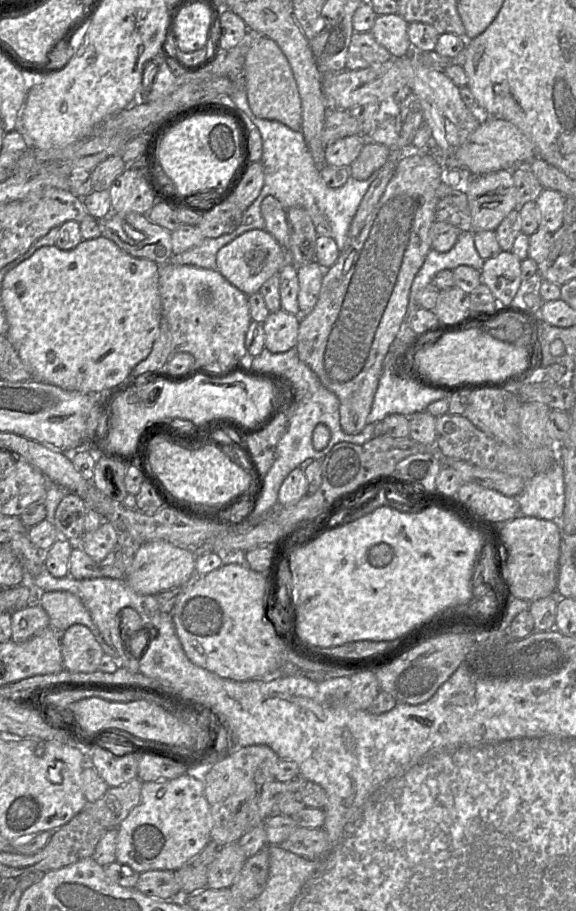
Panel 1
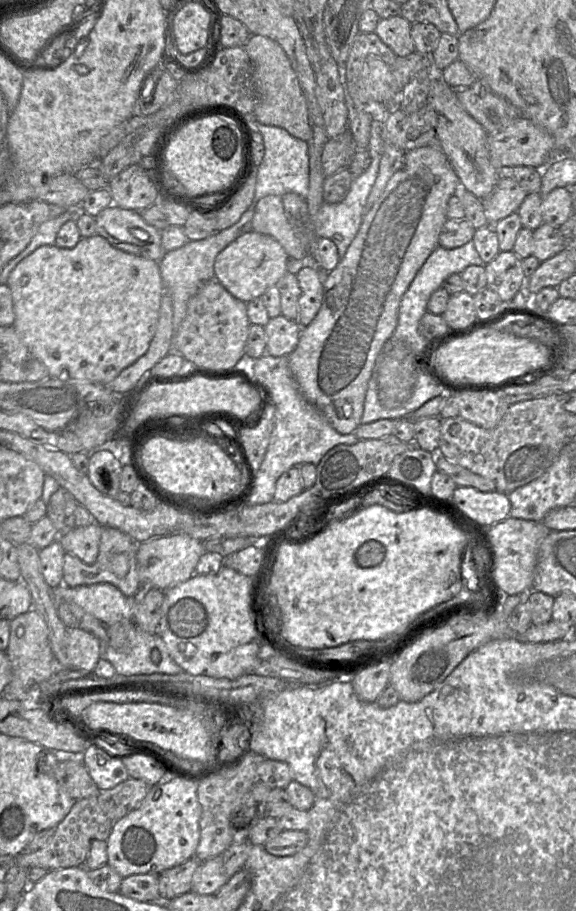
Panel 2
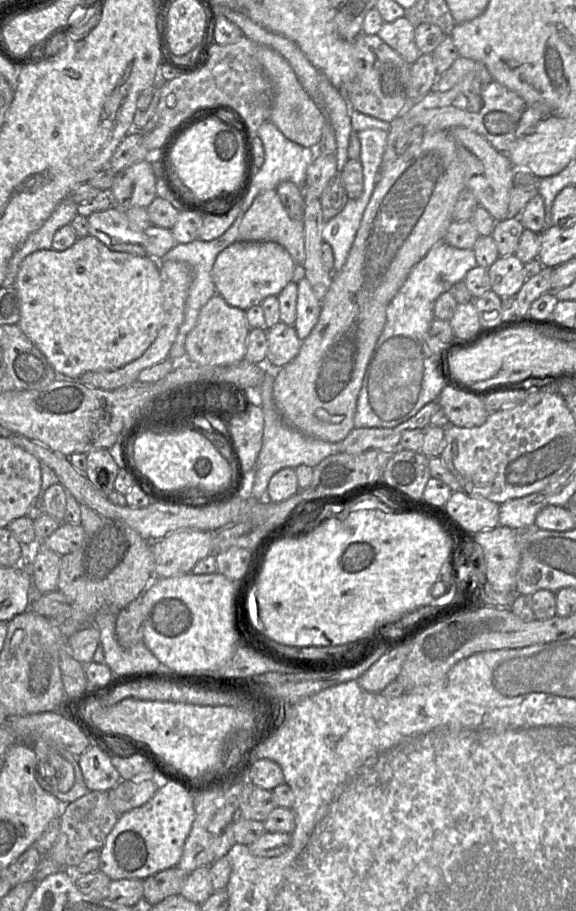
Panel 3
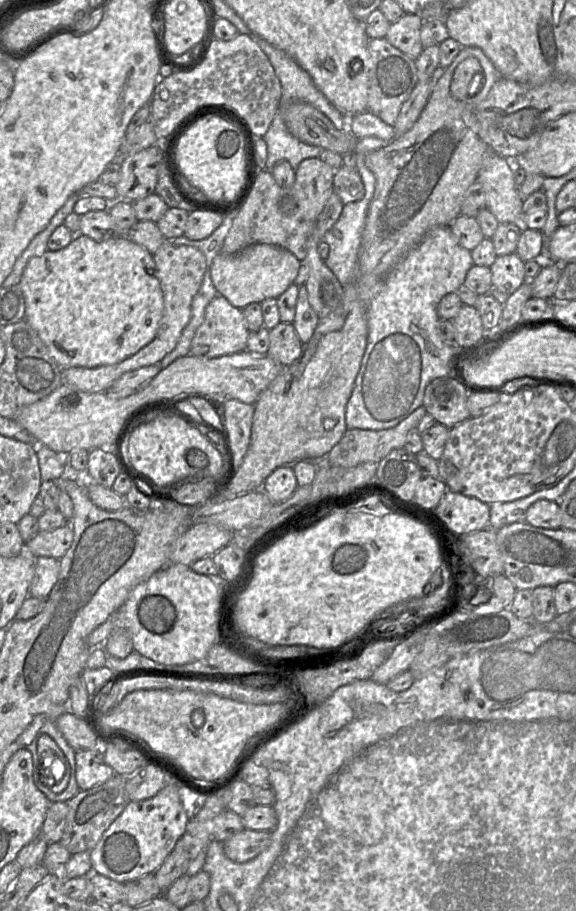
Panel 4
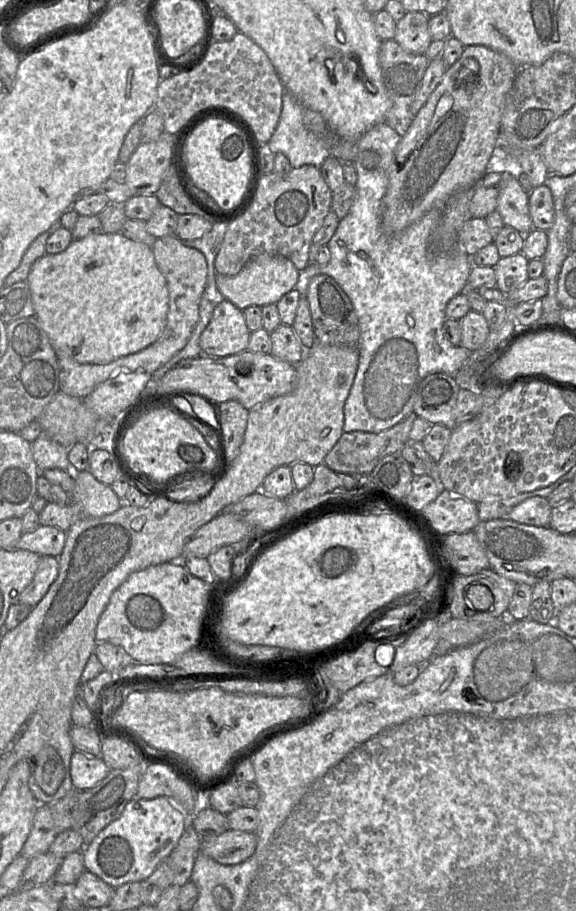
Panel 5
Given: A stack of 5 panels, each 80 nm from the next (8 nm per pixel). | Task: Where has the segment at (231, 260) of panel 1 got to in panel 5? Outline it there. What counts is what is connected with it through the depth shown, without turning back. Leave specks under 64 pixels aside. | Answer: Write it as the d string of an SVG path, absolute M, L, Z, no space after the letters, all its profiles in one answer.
M262 253L251 258L236 275L216 274L216 286L225 300L243 311L249 306L262 307L276 304L284 294L295 288L299 272L288 258L277 254Z

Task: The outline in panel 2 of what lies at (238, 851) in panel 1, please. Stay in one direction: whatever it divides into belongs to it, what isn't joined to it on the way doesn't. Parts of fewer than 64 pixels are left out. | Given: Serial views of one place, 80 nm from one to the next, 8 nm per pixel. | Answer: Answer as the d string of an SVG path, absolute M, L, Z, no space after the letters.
M221 855L216 856L202 862L196 869L192 878L191 892L200 895L215 894L228 879Z

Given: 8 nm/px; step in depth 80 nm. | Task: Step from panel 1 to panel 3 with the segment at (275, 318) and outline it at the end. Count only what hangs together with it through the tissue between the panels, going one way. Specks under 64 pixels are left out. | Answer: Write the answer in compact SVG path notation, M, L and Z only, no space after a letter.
M279 321L267 329L268 350L266 366L279 369L290 363L299 353L302 340L293 325Z

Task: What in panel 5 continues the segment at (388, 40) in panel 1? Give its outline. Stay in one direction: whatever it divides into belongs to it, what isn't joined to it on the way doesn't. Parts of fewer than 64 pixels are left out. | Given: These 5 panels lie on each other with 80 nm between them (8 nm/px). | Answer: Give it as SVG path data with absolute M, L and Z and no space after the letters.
M406 12L396 23L393 40L408 52L424 54L432 42L428 21L429 16L423 12Z

